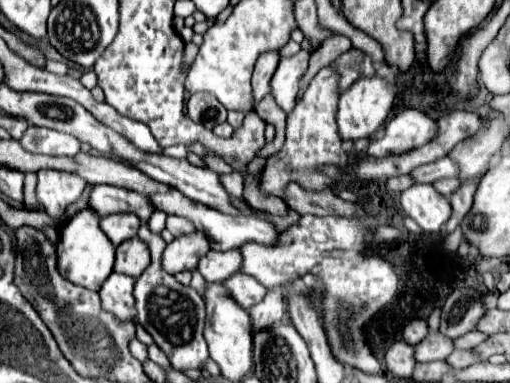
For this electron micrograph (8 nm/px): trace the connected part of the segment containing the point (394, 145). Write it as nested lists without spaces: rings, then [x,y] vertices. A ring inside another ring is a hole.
[[[403,109],[385,123],[385,135],[373,141],[367,149],[373,157],[385,157],[389,153],[403,153],[413,147],[421,147],[435,135],[435,121],[417,109]]]

